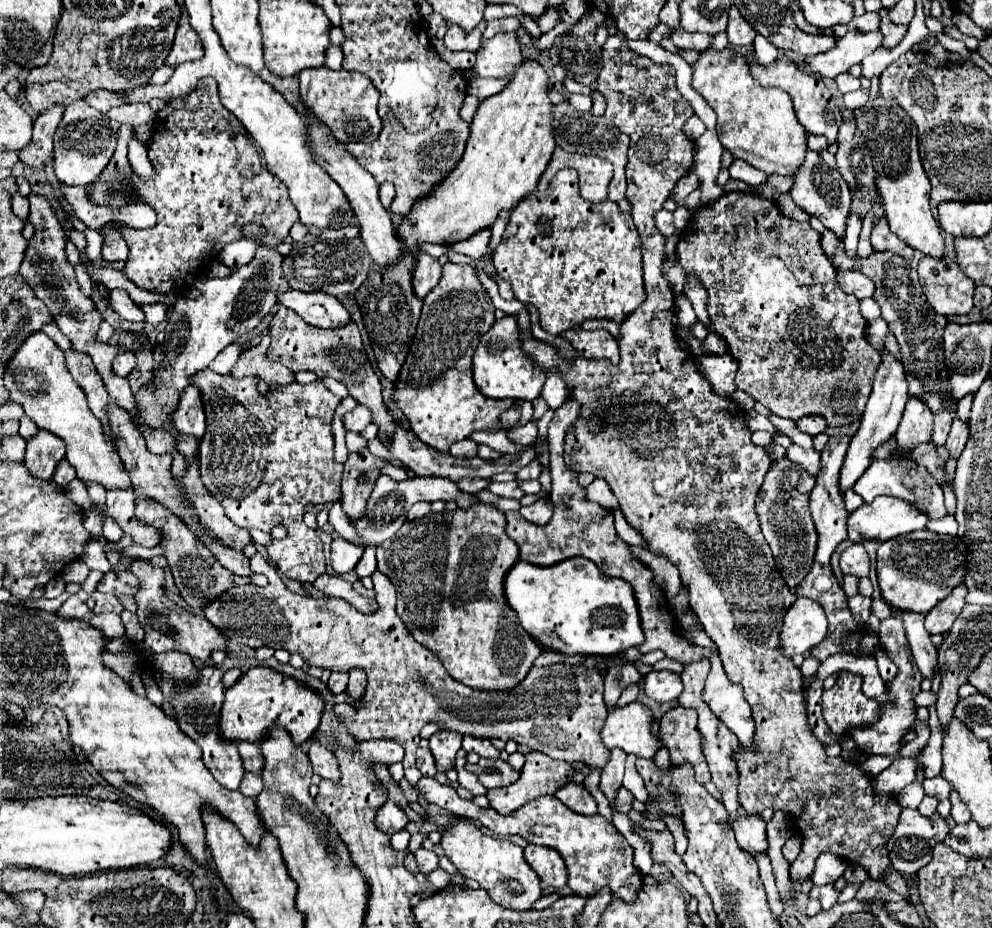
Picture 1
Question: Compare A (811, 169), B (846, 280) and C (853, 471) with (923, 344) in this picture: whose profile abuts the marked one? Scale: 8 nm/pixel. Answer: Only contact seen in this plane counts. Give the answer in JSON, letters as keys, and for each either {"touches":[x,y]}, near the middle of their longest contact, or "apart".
{"A":{"touches":[834,234]},"B":{"touches":[862,274]},"C":{"touches":[906,378]}}

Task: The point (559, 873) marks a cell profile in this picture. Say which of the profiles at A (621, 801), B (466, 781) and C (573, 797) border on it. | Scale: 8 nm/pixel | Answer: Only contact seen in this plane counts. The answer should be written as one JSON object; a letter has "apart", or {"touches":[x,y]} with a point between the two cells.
{"A":"apart","B":"apart","C":"apart"}

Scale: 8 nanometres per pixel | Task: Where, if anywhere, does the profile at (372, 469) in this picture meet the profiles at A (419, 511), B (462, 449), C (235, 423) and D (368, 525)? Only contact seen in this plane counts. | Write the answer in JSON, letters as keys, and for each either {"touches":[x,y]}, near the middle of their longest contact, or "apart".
{"A":"apart","B":"apart","C":{"touches":[340,482]},"D":{"touches":[367,500]}}

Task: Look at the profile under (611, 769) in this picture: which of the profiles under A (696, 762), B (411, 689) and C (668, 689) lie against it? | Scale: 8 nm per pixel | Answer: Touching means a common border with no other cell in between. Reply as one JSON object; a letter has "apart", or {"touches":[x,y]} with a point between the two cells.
{"A":"apart","B":{"touches":[606,761]},"C":"apart"}

